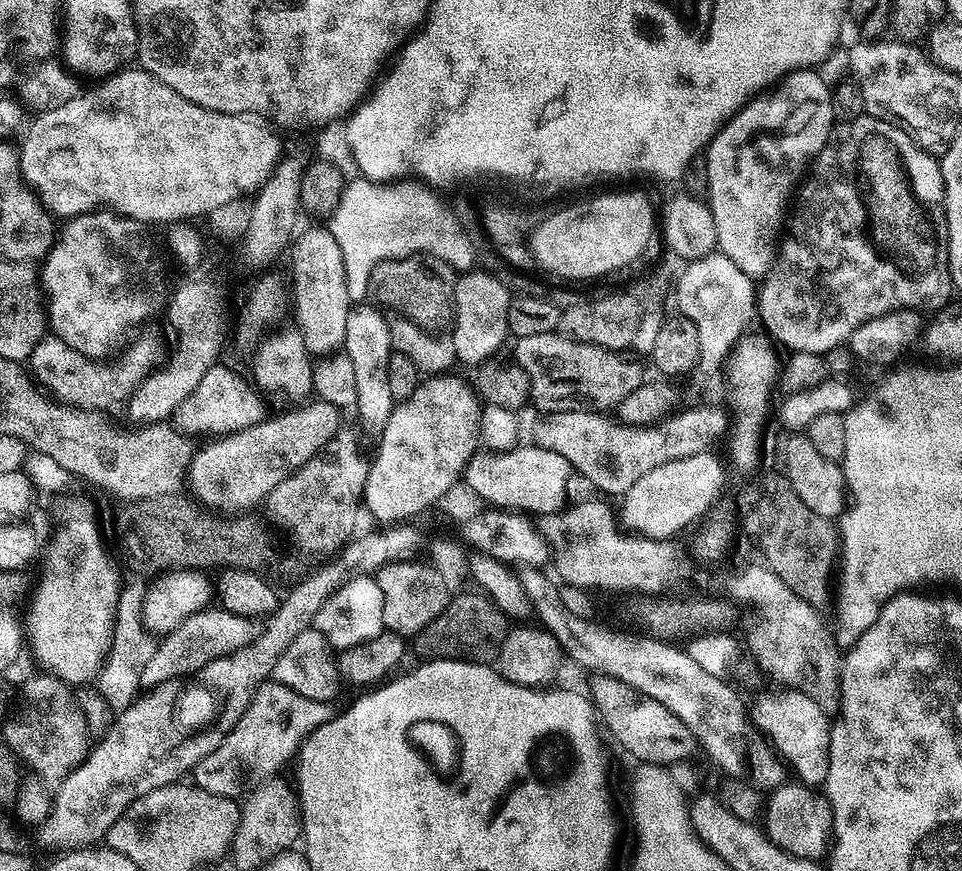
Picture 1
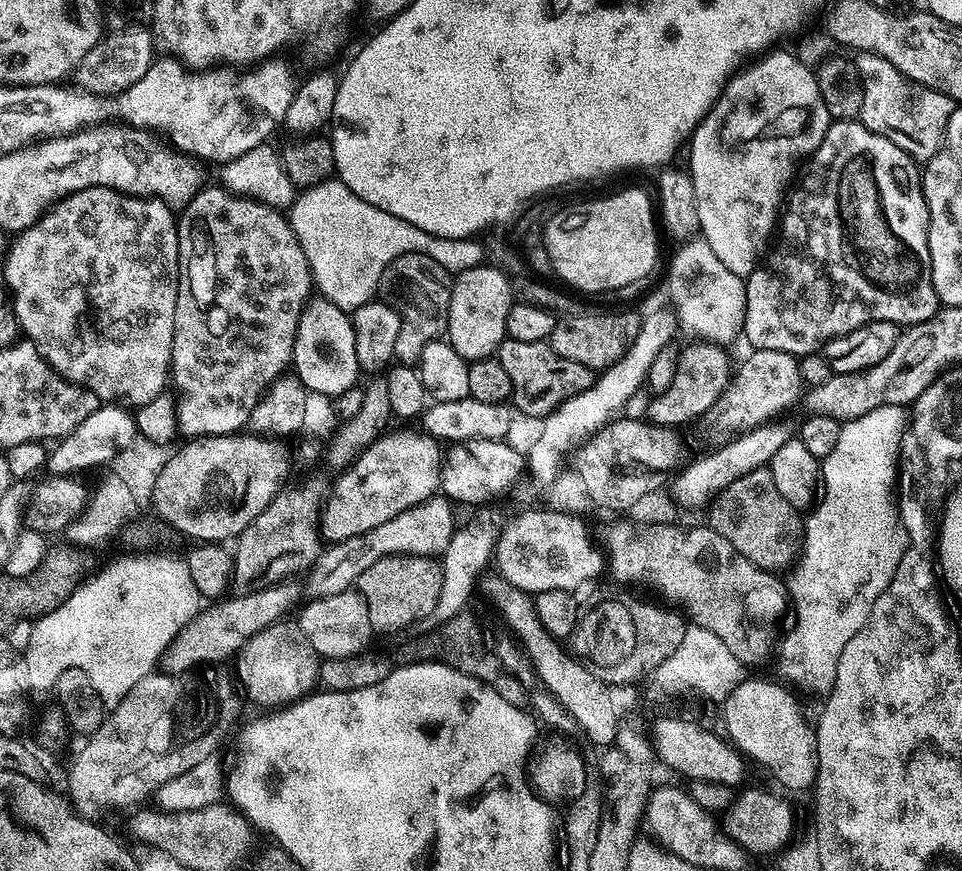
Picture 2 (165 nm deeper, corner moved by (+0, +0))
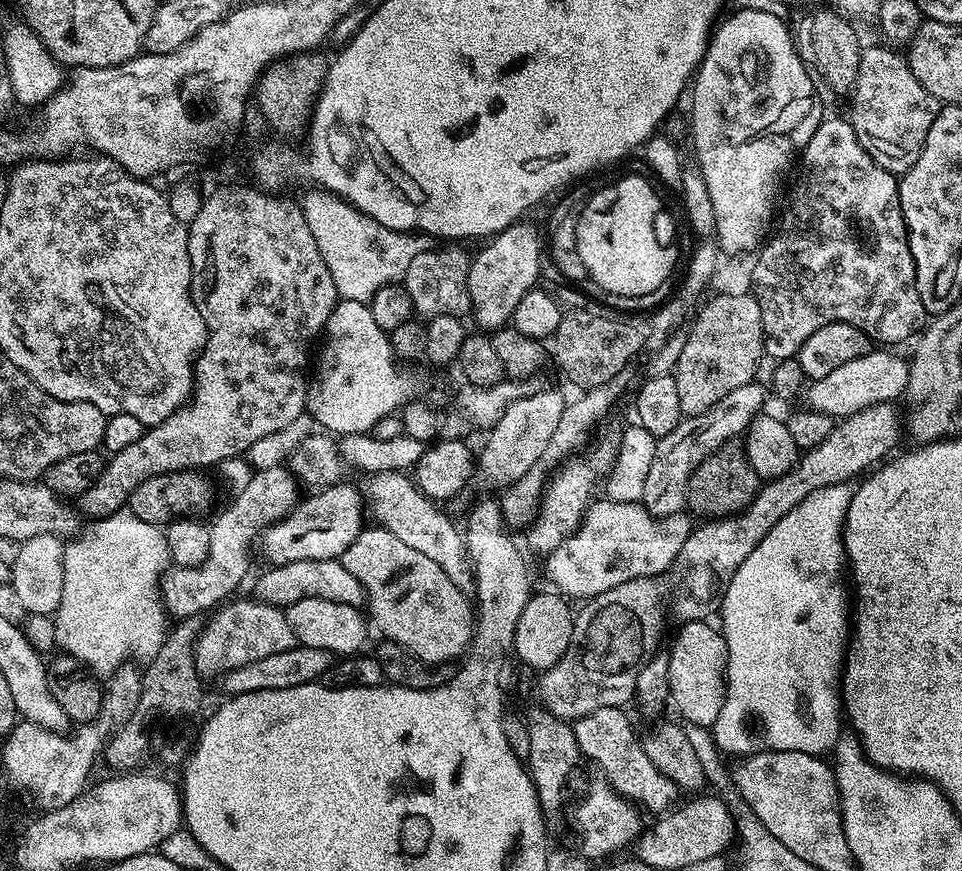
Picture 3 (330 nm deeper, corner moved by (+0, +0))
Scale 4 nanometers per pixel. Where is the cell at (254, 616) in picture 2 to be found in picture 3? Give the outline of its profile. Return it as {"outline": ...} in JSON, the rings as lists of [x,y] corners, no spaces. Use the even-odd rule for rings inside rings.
{"outline":[[[299,560],[289,564],[278,564],[267,569],[256,580],[255,599],[275,608],[288,609],[294,602],[302,602],[302,598],[322,598],[330,602],[345,604],[351,608],[363,609],[366,604],[364,587],[346,566],[334,560]]]}

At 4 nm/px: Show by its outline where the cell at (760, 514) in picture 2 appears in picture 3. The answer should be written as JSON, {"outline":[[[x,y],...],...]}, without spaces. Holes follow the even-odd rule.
{"outline":[[[743,439],[727,440],[700,463],[698,470],[694,470],[688,483],[687,507],[697,517],[704,516],[700,518],[734,516],[756,497],[761,483],[760,476],[754,474],[754,466],[750,466],[746,458]]]}

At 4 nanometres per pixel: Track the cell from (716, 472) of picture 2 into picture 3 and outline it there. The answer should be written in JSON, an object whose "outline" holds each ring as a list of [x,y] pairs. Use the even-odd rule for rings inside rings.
{"outline":[[[870,350],[866,354],[862,354],[862,358],[854,358],[854,362],[846,362],[843,366],[837,366],[835,370],[830,370],[830,374],[826,374],[826,378],[811,381],[806,388],[807,407],[813,412],[821,412],[833,418],[843,418],[853,416],[858,410],[866,410],[875,404],[890,404],[899,401],[899,396],[903,397],[908,391],[909,361],[895,356],[892,353],[895,351],[880,351],[884,352]]]}

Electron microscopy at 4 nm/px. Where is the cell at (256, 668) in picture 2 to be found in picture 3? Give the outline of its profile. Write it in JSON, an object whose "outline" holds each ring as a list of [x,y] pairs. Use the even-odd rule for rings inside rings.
{"outline":[[[255,598],[235,600],[219,607],[207,619],[196,640],[196,669],[200,671],[201,677],[220,678],[225,672],[272,654],[281,654],[298,644],[294,630],[290,630],[285,609],[263,604]]]}

